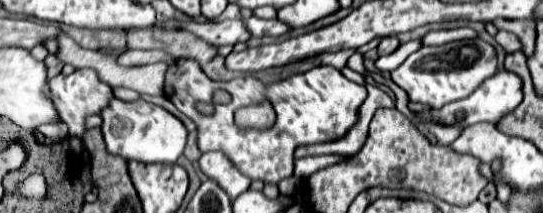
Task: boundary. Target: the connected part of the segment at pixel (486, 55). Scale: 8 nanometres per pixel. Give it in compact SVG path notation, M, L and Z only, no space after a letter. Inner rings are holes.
M483 39L473 41L453 41L441 47L421 47L417 53L409 55L403 65L391 71L393 83L397 83L409 95L413 103L425 103L439 109L451 101L469 97L485 79L497 73L495 49Z

